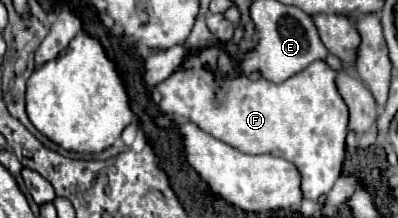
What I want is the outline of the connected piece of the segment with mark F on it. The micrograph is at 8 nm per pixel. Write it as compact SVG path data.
M241 39L237 55L231 55L225 49L225 43L217 43L213 47L193 49L185 55L183 63L153 89L153 99L159 111L183 117L187 121L193 121L199 129L205 133L233 145L235 149L249 153L249 155L275 155L281 159L287 159L297 167L301 173L301 191L305 199L317 201L319 197L327 195L341 175L341 165L345 159L345 135L347 135L347 105L343 97L337 91L335 77L337 71L331 69L325 61L315 61L311 67L301 71L299 75L291 77L285 83L271 83L267 79L251 81L247 75L243 75L243 59L245 55L255 49L253 39Z

